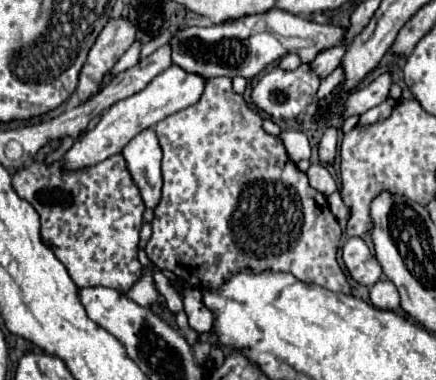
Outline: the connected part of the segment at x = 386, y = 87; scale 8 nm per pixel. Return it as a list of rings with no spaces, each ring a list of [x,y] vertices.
[[[379,76],[377,80],[373,80],[369,86],[363,86],[359,90],[353,90],[347,96],[347,112],[345,118],[351,114],[363,114],[369,108],[385,102],[389,98],[389,90],[391,90],[391,78],[389,76]]]

